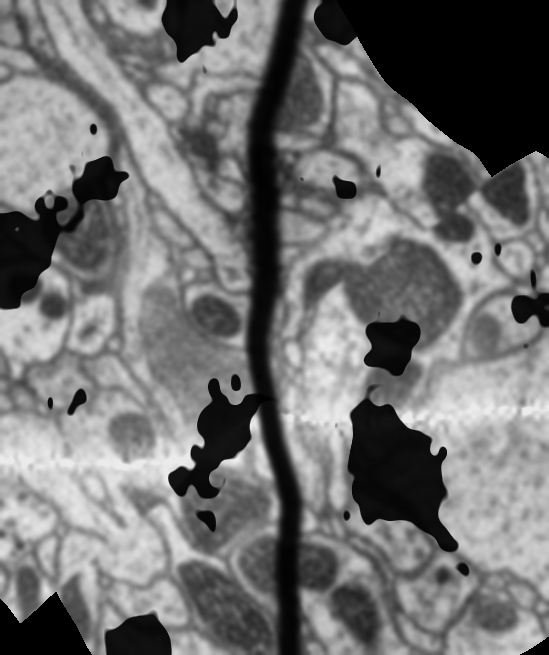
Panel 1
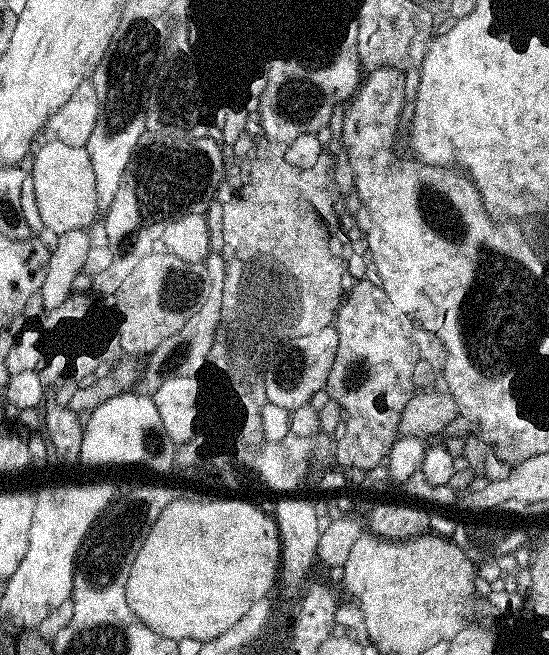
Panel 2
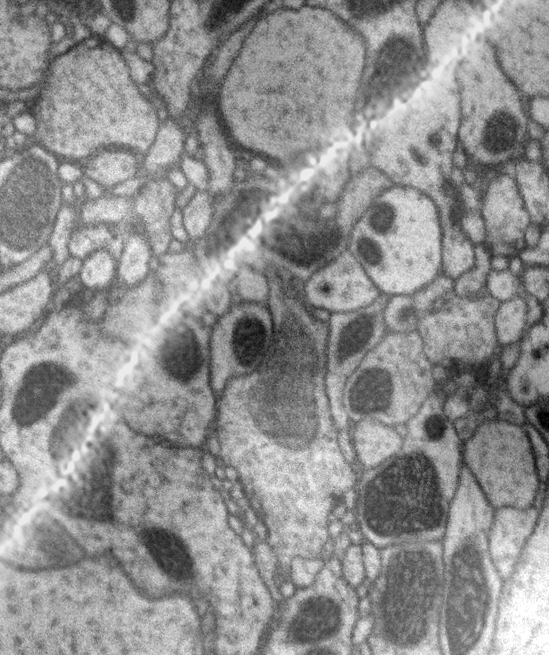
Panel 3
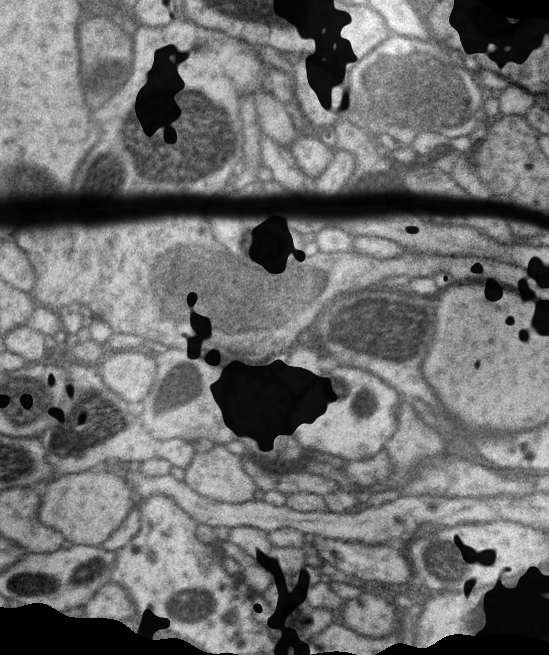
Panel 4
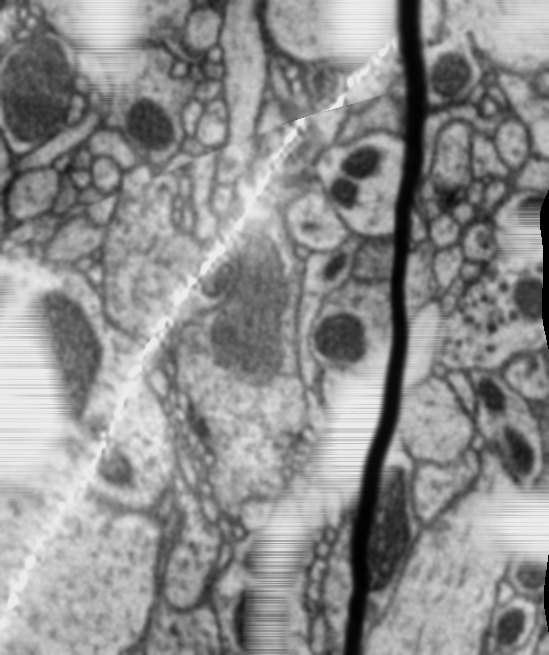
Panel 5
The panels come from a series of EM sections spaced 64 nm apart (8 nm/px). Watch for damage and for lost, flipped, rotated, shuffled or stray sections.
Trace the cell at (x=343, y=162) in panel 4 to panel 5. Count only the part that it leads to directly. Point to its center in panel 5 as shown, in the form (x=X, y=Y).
(x=104, y=142)

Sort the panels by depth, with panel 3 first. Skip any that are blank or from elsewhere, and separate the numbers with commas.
3, 2, 5, 1, 4

